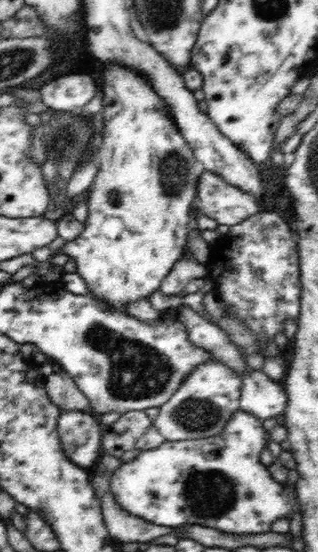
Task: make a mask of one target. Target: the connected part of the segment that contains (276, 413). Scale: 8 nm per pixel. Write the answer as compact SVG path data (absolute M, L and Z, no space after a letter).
M251 370L240 375L242 389L240 409L256 415L259 419L280 421L288 403L282 384L273 382L263 371Z

